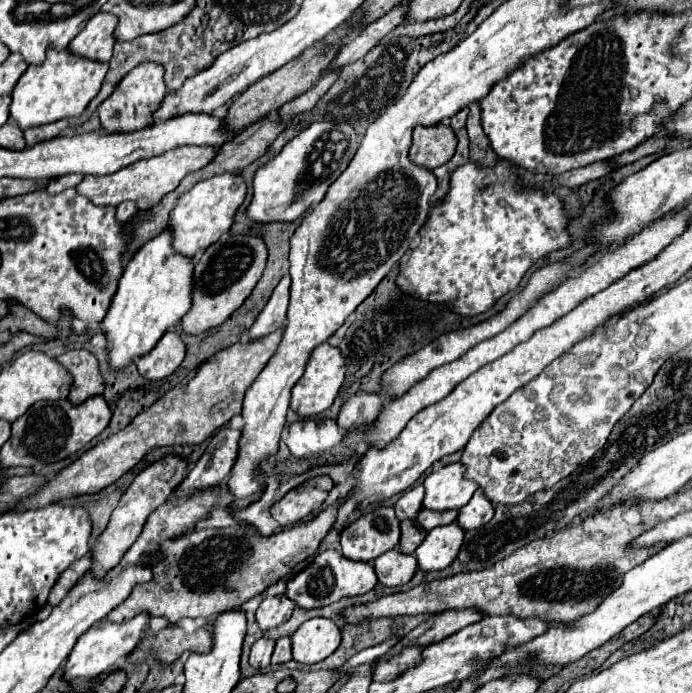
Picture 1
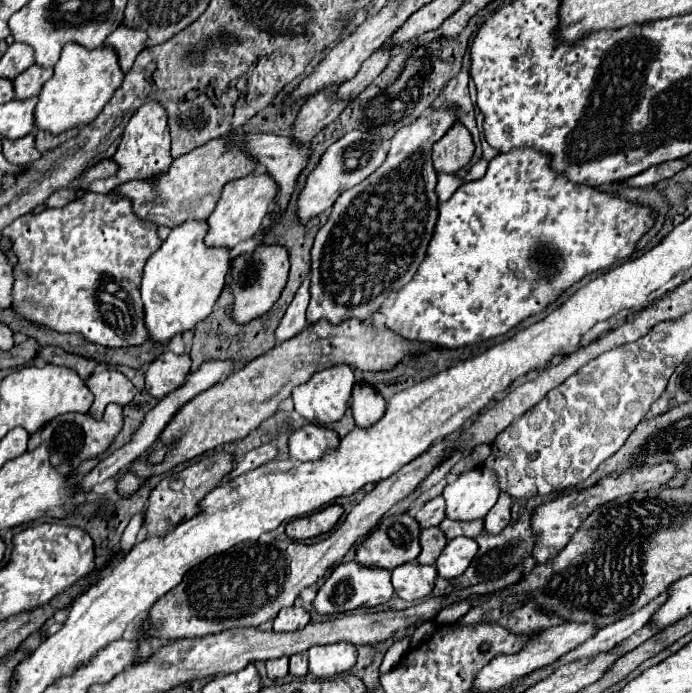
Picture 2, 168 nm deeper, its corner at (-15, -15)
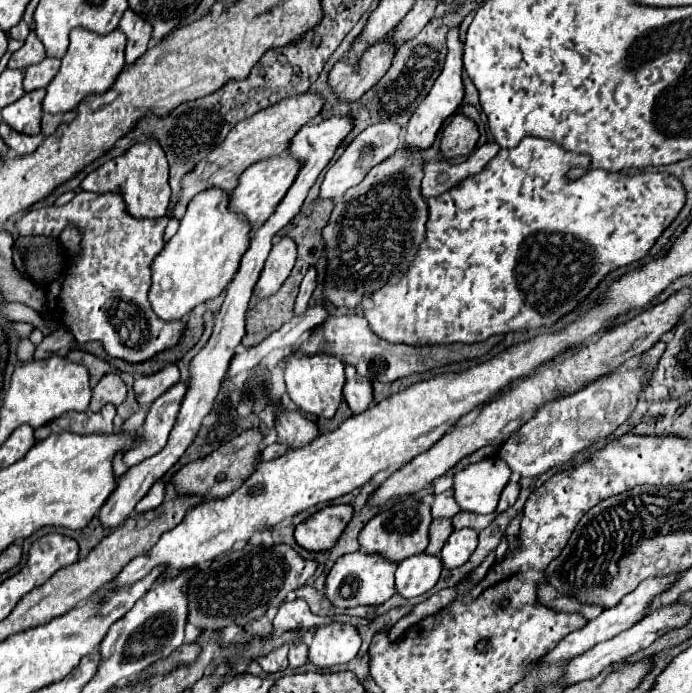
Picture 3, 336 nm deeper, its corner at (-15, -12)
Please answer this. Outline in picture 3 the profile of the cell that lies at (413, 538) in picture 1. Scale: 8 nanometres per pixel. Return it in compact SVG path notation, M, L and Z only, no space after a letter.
M436 518L436 520L432 520L432 524L430 524L430 544L428 544L426 552L432 554L432 556L438 556L440 550L442 550L442 546L444 546L444 542L452 534L452 530L454 528L452 528L452 522L448 518Z

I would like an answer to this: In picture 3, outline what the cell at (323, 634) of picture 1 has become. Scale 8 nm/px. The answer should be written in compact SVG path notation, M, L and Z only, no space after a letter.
M332 622L328 626L314 630L308 658L312 664L326 668L350 662L358 654L358 650L360 650L360 636L356 626Z

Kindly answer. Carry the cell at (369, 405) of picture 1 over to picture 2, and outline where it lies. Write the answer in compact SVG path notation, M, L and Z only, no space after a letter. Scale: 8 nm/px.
M356 385L354 393L352 393L350 407L352 407L352 413L354 413L356 427L368 429L374 423L378 423L380 417L384 415L386 401L374 387L370 387L370 385Z

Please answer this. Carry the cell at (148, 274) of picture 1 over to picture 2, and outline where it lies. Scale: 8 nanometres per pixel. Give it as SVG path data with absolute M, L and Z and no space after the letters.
M190 221L172 229L162 247L146 261L140 293L144 301L144 325L154 345L164 345L174 335L194 329L196 323L212 313L224 289L230 255L228 249L210 249L204 245L206 229L206 221Z

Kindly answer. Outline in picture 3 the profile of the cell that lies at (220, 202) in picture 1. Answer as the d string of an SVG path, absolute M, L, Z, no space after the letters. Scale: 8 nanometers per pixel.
M288 152L256 162L240 176L240 184L232 192L230 208L234 212L242 212L248 218L252 230L256 230L256 226L262 226L270 218L270 214L276 210L280 200L286 196L288 188L294 184L298 176L298 170L300 170L300 162Z

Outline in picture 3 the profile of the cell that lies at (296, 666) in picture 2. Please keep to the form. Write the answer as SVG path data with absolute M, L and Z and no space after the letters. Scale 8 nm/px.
M294 642L294 644L290 644L288 660L290 660L290 668L302 666L302 664L308 660L308 646L306 646L304 642Z

